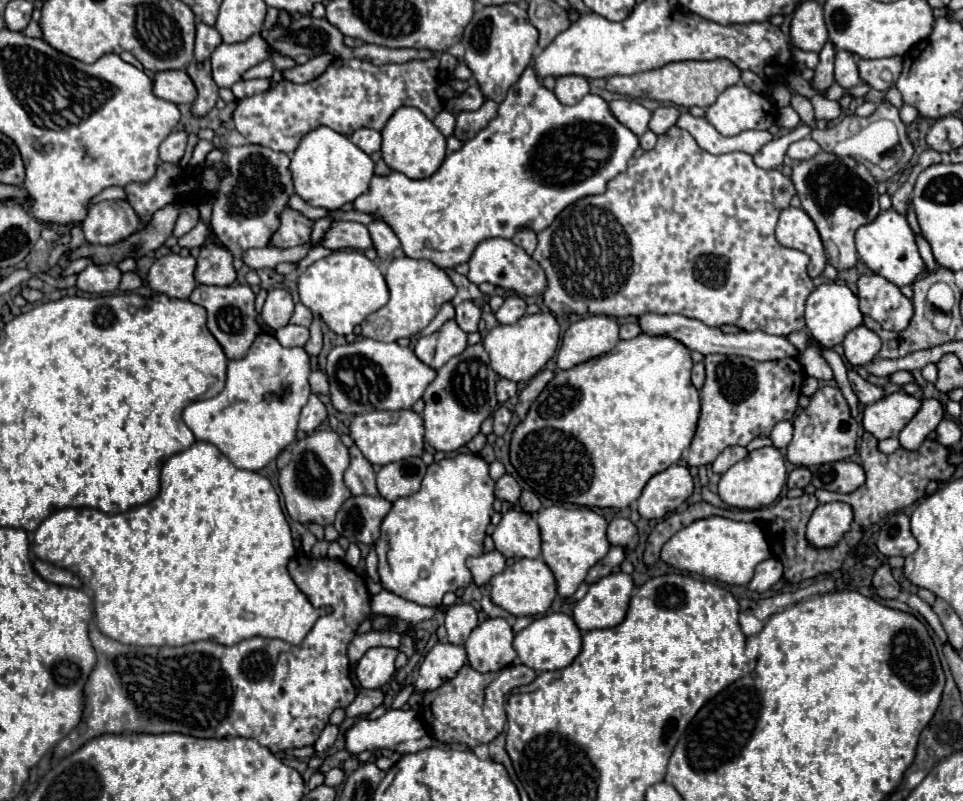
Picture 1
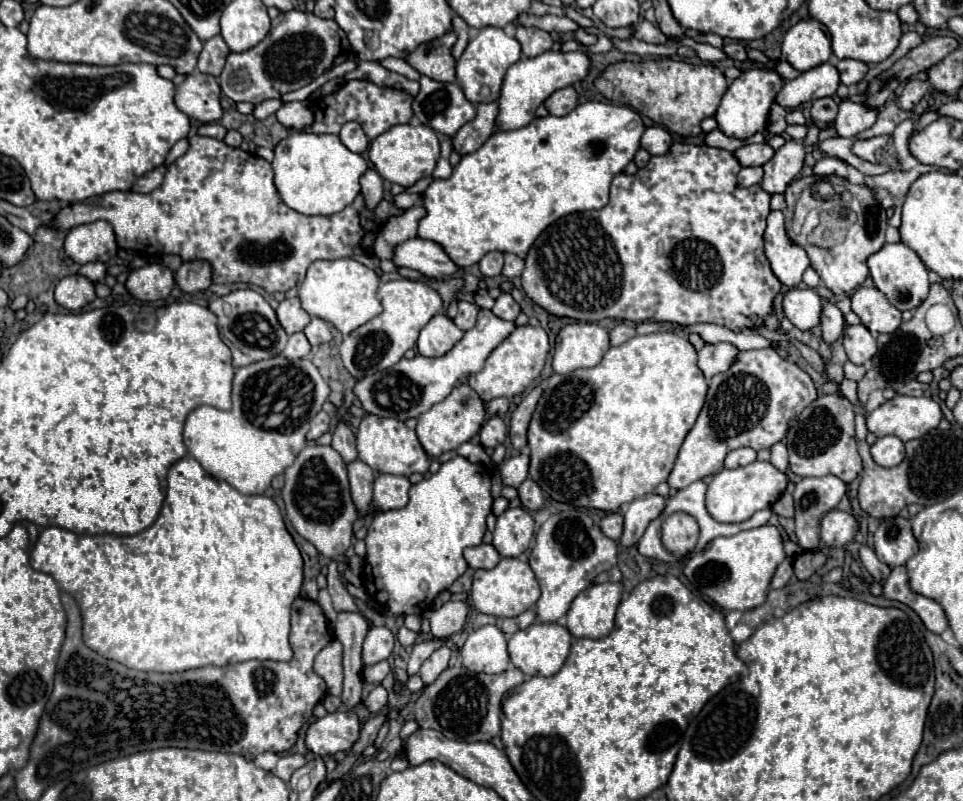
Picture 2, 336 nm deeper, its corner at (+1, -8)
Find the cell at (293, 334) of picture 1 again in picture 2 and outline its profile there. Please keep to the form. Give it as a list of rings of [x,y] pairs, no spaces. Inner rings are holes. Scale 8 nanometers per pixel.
[[[297,332],[297,334],[289,336],[289,342],[283,350],[283,356],[289,358],[289,360],[297,360],[297,358],[305,358],[309,352],[311,352],[309,340],[305,338],[303,332]]]

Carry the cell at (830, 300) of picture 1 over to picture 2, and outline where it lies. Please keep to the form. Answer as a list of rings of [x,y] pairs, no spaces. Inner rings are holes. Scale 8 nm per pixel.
[[[811,288],[791,290],[783,298],[783,312],[799,330],[813,330],[821,324],[823,298]]]

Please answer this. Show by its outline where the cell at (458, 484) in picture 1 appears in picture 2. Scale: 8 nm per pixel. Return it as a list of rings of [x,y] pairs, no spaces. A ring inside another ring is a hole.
[[[455,456],[453,460],[441,464],[437,474],[411,486],[409,504],[405,508],[375,514],[365,538],[367,556],[363,568],[363,586],[393,616],[423,614],[433,606],[437,594],[447,590],[467,570],[463,550],[469,546],[479,546],[483,540],[485,518],[491,514],[493,504],[491,479],[492,474],[487,466],[479,466]]]

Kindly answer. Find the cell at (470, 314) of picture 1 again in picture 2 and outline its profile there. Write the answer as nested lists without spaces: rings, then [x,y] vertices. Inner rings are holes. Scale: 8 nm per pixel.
[[[459,302],[459,312],[455,316],[455,324],[465,332],[465,330],[471,330],[475,326],[475,320],[477,320],[477,314],[479,314],[479,308],[471,302]]]

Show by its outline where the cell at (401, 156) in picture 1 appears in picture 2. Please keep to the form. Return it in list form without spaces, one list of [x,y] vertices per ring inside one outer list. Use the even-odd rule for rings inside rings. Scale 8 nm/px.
[[[411,122],[411,124],[397,124],[377,136],[371,142],[369,148],[369,160],[373,162],[375,170],[387,180],[401,186],[411,186],[419,178],[431,176],[435,170],[435,164],[439,160],[439,136],[433,128],[427,128],[425,124]]]

